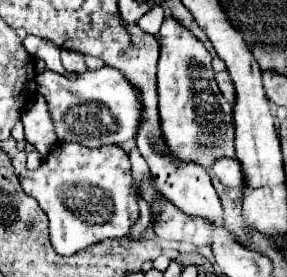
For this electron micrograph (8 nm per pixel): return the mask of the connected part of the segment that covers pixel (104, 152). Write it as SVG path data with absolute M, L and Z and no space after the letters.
M58 143L38 169L24 169L20 173L20 187L34 197L48 215L50 241L60 255L78 253L106 239L126 237L140 217L130 159L118 145L86 149L78 143Z

